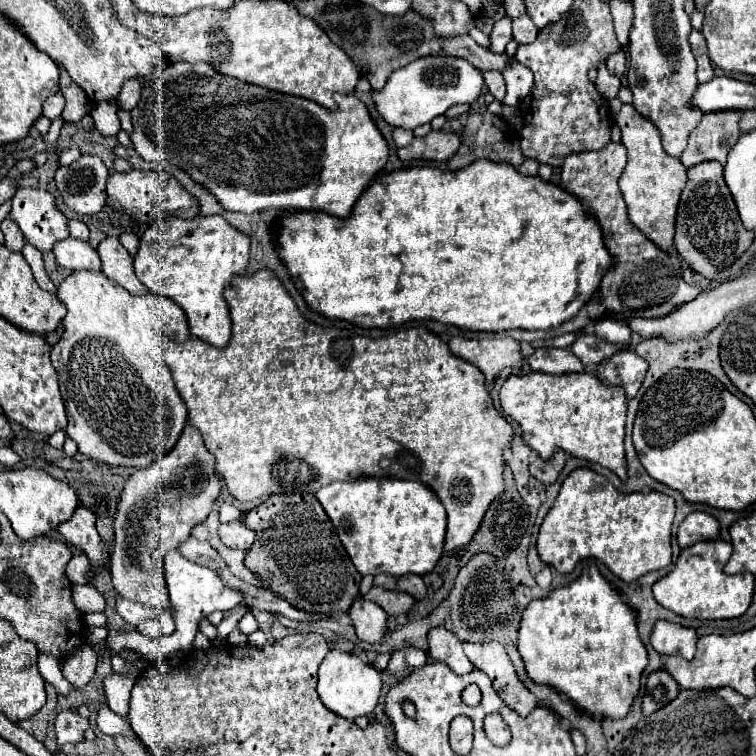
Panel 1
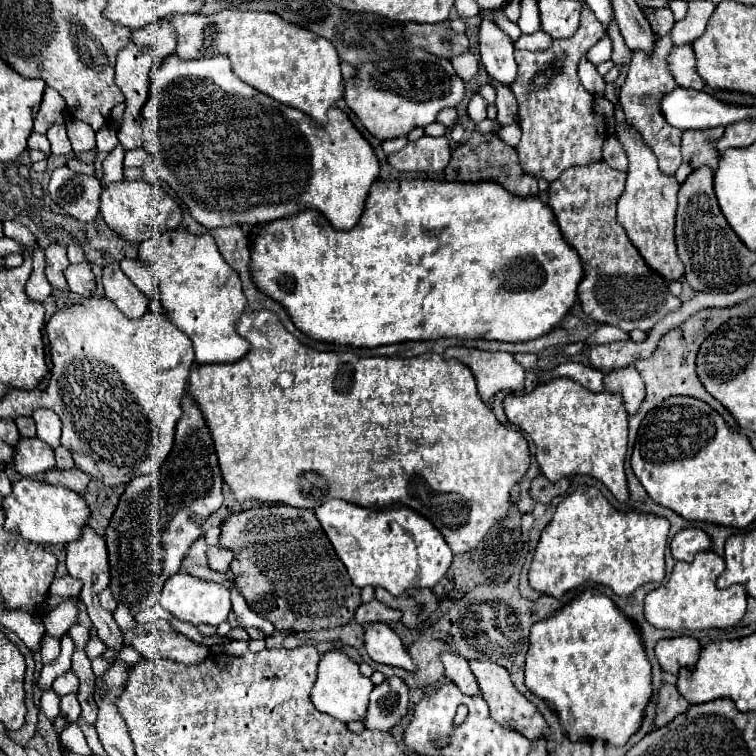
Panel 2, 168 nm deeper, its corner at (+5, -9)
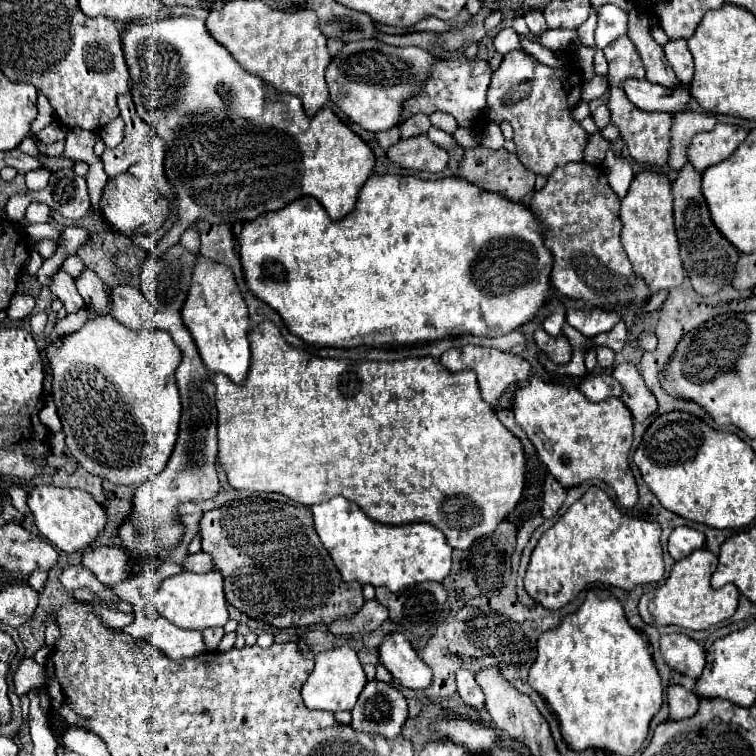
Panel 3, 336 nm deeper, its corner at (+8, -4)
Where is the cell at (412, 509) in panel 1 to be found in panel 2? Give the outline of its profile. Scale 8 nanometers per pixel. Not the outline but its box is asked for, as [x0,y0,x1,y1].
[315,500,453,596]

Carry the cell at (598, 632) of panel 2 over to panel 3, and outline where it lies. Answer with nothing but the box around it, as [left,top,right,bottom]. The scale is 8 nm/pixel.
[528,589,662,755]

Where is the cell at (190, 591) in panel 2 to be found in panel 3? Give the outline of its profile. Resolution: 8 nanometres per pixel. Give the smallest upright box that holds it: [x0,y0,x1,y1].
[152,571,228,629]

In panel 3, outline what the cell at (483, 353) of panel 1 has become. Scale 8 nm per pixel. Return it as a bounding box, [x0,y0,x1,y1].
[440,345,530,405]

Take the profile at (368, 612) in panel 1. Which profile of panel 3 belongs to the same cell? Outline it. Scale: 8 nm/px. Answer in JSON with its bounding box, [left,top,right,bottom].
[378,631,432,689]

